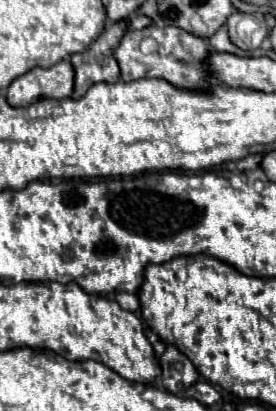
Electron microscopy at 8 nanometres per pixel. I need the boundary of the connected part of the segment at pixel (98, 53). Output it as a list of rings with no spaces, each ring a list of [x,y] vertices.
[[[127,18],[109,22],[105,32],[83,54],[71,56],[71,64],[75,68],[75,86],[71,94],[73,100],[79,100],[91,86],[99,82],[113,84],[119,80],[119,64],[113,56],[113,50],[119,46],[127,30],[129,30]]]

